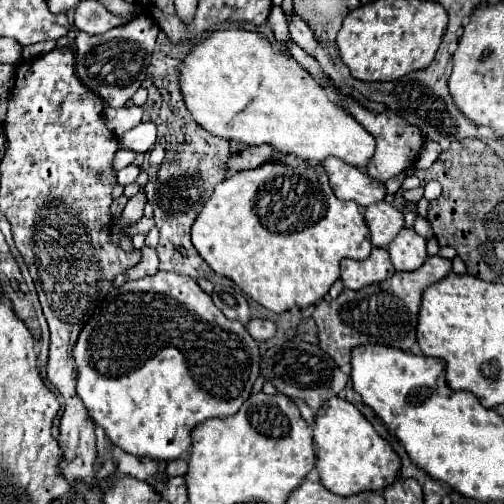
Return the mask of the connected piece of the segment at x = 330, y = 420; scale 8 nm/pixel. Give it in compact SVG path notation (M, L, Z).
M332 397L320 407L314 417L314 443L316 443L316 471L320 483L342 497L360 491L380 491L388 487L400 469L400 457L392 445L384 441L366 417L344 397Z

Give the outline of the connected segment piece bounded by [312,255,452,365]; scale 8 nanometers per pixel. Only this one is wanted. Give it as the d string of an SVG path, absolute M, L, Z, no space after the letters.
M434 255L428 257L416 271L396 271L388 281L374 283L360 291L344 289L336 299L320 301L320 305L316 303L312 319L318 327L318 347L332 355L338 365L350 363L350 353L354 347L370 343L410 351L416 343L416 315L422 291L428 285L444 279L450 273L450 265L450 259Z

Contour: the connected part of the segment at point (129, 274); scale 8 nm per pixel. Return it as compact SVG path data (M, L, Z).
M140 249L142 251L142 257L140 261L130 267L126 271L126 281L132 281L132 279L138 279L138 277L144 277L144 275L152 275L156 269L158 269L158 257L156 257L156 251L154 249Z

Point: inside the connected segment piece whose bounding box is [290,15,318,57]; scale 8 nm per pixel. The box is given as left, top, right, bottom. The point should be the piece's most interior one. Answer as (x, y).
(301, 34)

